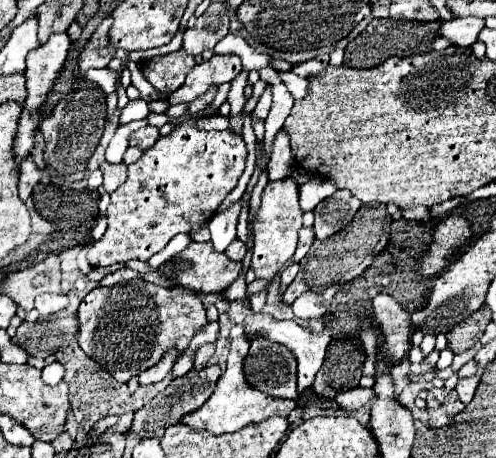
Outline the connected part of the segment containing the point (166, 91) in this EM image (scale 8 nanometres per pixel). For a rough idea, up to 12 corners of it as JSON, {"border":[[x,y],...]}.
{"border":[[183,48],[155,56],[143,74],[166,100],[180,88],[195,58]]}

